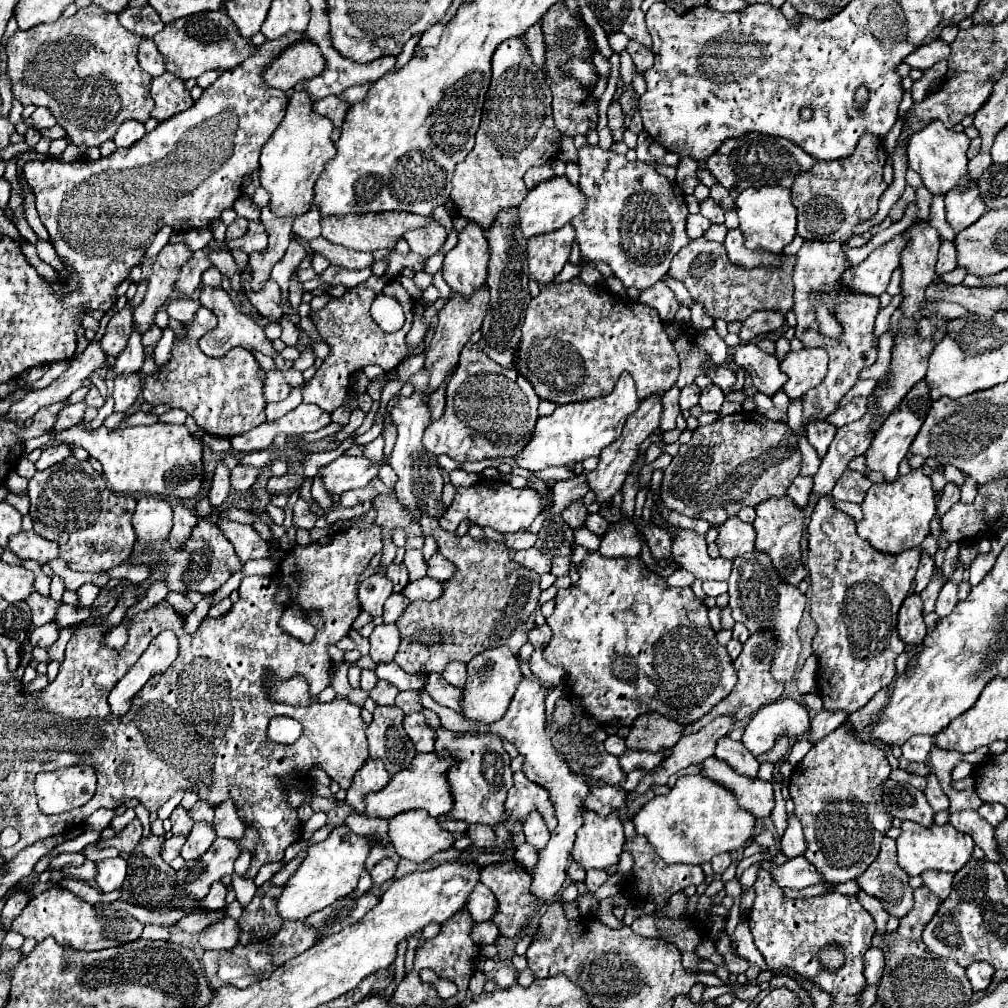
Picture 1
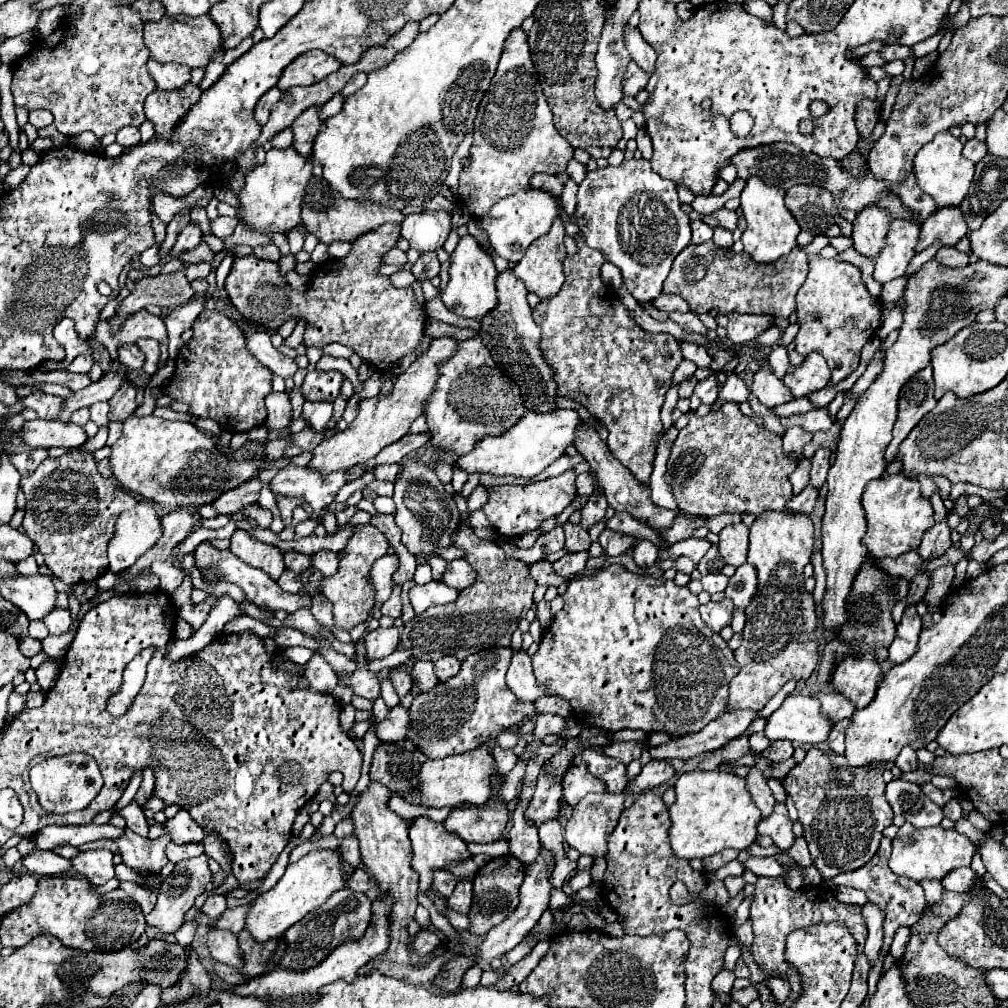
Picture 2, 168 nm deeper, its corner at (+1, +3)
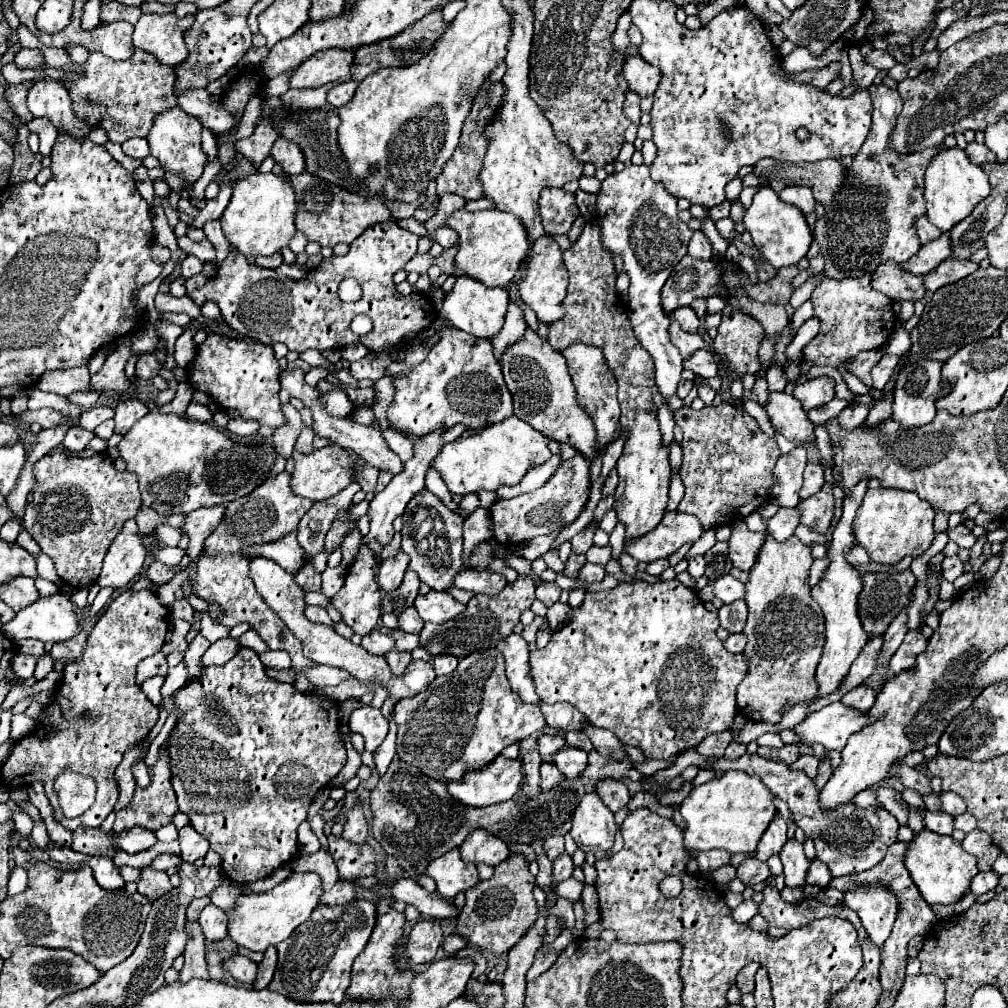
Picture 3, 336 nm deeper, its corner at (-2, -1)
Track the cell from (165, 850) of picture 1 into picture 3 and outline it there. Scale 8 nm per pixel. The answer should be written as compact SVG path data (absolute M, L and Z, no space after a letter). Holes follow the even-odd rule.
M141 869L141 881L137 883L139 885L139 893L145 895L149 901L155 901L159 899L161 895L165 895L167 891L173 889L173 885L169 883L169 875L165 871L155 871L155 869Z

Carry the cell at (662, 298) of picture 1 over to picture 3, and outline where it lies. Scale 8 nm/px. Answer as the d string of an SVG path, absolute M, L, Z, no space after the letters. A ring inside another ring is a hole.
M681 307L681 309L673 311L671 317L677 319L687 333L697 333L699 327L701 327L701 321L699 321L699 317L695 315L695 311L691 307Z

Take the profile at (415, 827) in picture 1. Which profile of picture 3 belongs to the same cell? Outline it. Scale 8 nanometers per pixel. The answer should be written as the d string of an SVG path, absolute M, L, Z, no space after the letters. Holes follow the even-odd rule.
M457 849L431 861L427 875L435 879L437 893L443 899L453 899L457 893L465 893L481 881L477 867L473 863L465 863Z

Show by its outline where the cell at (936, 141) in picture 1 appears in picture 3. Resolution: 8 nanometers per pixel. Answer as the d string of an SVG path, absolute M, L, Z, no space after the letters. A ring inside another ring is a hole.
M951 147L947 151L939 151L925 173L925 201L927 201L927 219L939 227L941 231L949 231L955 223L963 221L977 203L981 203L989 195L991 187L987 175L979 165L973 165L965 151L959 147Z

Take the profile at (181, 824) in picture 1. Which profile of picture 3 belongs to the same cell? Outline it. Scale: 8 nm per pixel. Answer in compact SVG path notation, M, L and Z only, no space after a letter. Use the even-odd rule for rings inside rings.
M189 825L179 831L179 843L181 843L181 859L187 863L203 859L209 851L207 839L203 839L203 835L193 831Z

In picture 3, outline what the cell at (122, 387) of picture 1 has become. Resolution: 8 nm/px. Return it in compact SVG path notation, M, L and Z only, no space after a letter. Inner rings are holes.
M125 399L115 407L115 433L125 435L135 421L139 421L143 415L147 415L149 409L139 399Z

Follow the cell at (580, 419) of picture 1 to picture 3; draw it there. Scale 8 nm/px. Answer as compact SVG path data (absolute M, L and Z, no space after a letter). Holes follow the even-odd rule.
M509 417L501 423L485 427L475 435L465 435L453 443L447 443L435 457L433 467L439 471L453 495L469 495L477 493L479 489L497 491L503 485L517 485L529 467L547 461L551 457L547 443L549 437L535 431L521 419Z

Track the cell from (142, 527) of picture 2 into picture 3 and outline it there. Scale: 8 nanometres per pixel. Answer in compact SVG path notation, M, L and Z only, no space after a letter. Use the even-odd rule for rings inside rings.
M129 519L103 559L103 569L97 579L99 587L111 587L115 591L125 589L141 573L147 553L137 531L135 519Z

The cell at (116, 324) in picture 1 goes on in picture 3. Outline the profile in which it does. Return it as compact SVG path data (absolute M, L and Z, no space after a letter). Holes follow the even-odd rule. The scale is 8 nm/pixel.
M143 353L139 355L139 361L137 361L137 377L139 379L153 379L155 375L159 375L159 369L163 367L163 363L155 357L155 355L149 355L149 353Z

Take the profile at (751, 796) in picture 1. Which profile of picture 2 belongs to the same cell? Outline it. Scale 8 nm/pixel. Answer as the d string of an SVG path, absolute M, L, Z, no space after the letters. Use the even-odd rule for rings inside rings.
M776 803L776 807L772 809L772 815L768 815L768 819L760 819L756 829L758 829L758 835L772 837L774 845L778 845L780 849L788 849L794 843L792 819L788 817L786 803Z

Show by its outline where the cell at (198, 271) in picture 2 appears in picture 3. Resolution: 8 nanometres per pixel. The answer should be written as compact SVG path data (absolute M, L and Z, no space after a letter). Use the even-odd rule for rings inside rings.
M189 255L183 263L181 263L181 277L185 277L185 279L189 279L191 275L195 275L195 273L199 273L203 269L203 261L199 261L197 257L193 257L193 255Z

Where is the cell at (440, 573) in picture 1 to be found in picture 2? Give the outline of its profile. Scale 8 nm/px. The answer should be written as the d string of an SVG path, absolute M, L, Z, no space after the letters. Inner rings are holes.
M454 559L454 561L450 561L448 567L446 567L446 571L442 573L442 581L448 583L450 587L458 589L458 591L464 589L464 587L468 587L468 583L472 583L474 577L476 577L476 573L468 565L466 559Z

